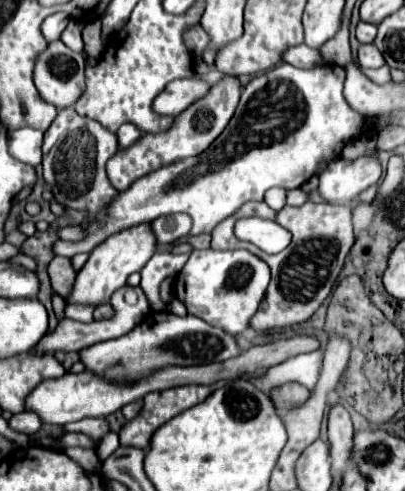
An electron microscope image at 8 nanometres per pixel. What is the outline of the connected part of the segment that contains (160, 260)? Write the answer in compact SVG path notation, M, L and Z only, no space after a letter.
M155 253L149 263L141 269L139 286L146 294L150 306L155 311L163 311L166 304L161 301L159 287L165 277L173 277L185 265L189 255L173 255L173 253Z

